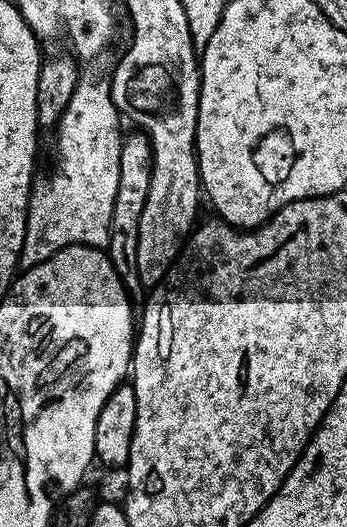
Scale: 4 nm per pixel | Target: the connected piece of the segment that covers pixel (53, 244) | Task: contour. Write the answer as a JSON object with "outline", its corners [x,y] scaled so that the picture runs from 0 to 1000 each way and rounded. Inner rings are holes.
{"outline":[[[231,144],[156,254],[159,323],[127,343],[104,342],[89,361],[72,454],[55,486],[58,512],[107,507],[202,465],[297,472],[314,461],[354,277],[343,230],[349,216],[320,186],[317,152]]]}

